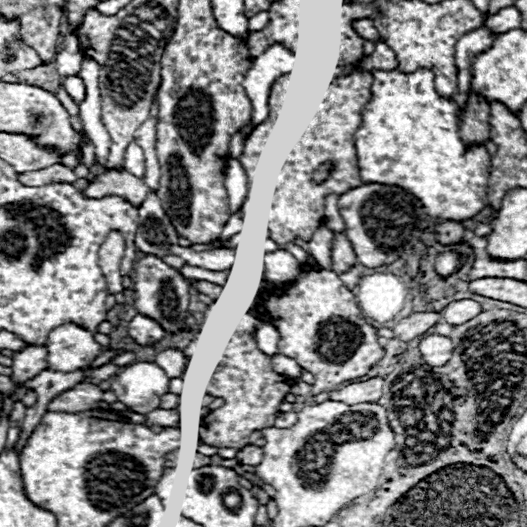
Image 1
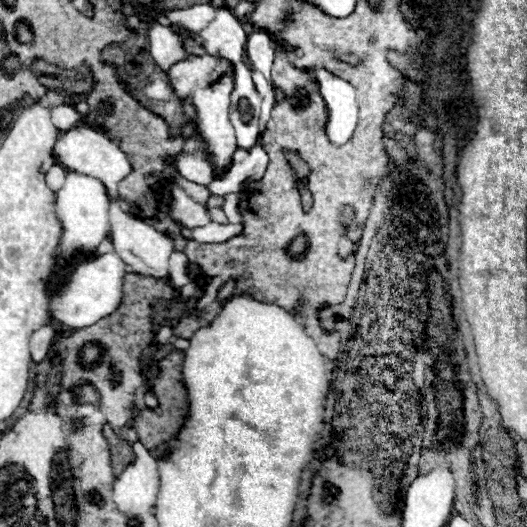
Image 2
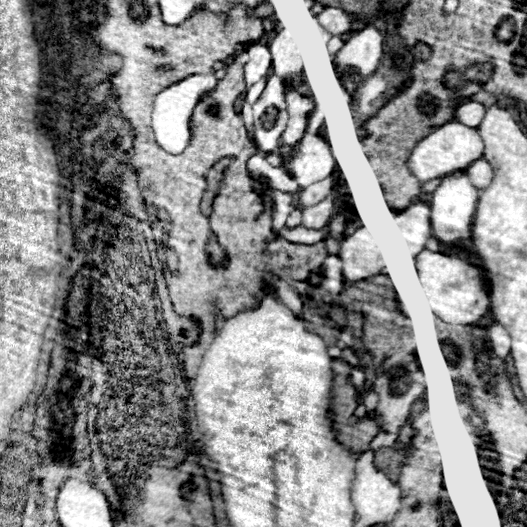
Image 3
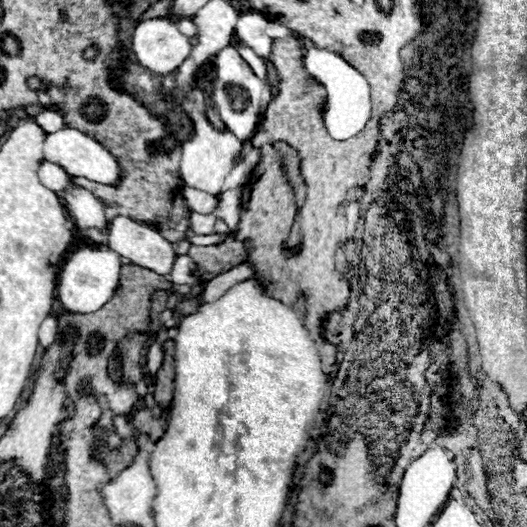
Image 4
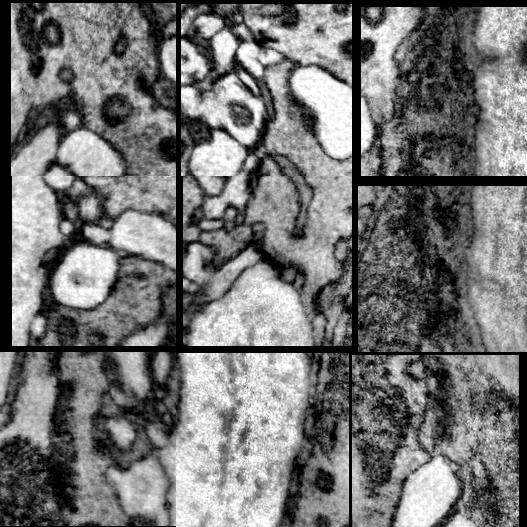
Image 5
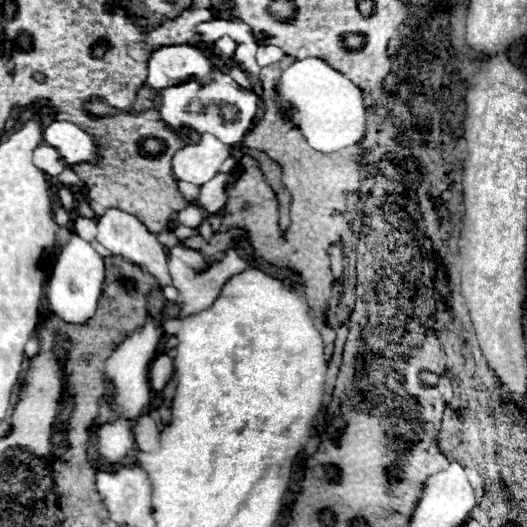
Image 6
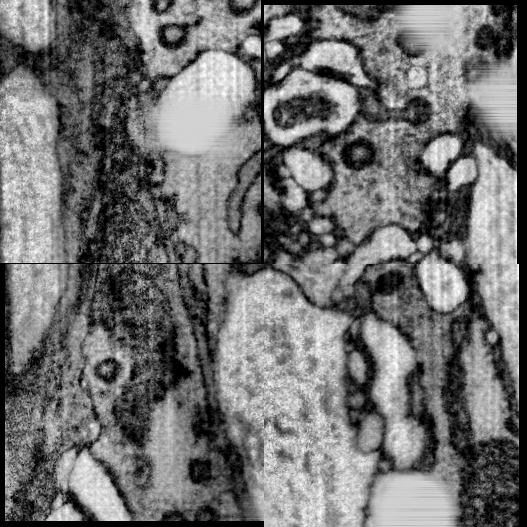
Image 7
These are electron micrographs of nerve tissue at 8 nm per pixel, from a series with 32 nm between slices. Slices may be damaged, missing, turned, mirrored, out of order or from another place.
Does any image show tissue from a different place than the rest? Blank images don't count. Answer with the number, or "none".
1

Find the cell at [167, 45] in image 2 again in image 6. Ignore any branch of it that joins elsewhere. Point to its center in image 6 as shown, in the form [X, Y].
[171, 67]

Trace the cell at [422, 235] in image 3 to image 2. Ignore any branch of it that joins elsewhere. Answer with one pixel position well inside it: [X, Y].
[145, 250]

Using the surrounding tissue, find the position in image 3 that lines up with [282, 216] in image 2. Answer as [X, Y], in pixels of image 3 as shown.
[228, 222]

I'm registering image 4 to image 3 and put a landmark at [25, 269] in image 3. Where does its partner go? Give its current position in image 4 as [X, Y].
[494, 271]

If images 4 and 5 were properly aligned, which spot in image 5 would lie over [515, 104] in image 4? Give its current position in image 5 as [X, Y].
[522, 98]

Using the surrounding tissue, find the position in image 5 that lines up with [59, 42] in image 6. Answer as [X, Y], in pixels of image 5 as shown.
[85, 34]

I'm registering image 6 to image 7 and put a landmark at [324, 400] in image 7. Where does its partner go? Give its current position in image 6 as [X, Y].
[195, 401]

